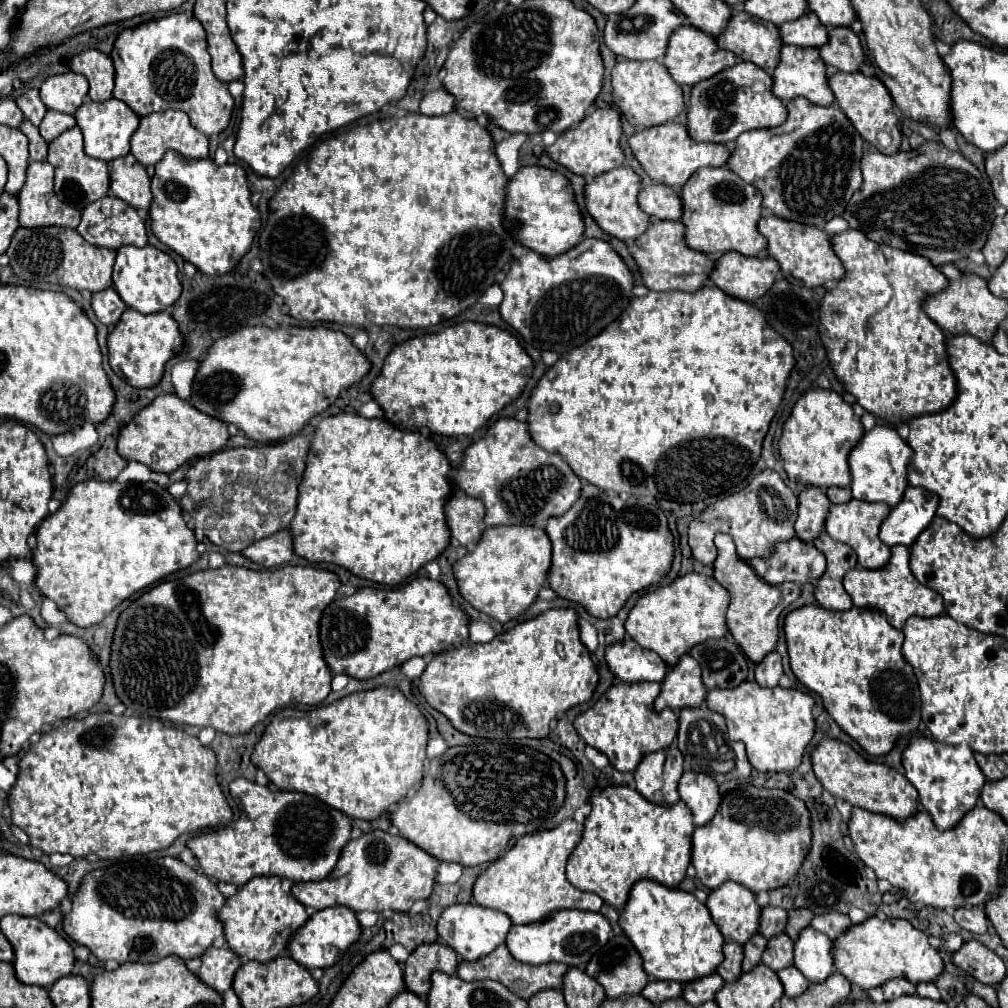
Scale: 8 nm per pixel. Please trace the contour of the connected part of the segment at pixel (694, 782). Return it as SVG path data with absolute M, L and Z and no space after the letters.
M693 770L683 772L677 792L679 792L679 798L693 812L695 826L703 826L705 822L709 822L709 818L713 818L721 802L717 782L713 782L713 778L709 778L707 774L699 774Z

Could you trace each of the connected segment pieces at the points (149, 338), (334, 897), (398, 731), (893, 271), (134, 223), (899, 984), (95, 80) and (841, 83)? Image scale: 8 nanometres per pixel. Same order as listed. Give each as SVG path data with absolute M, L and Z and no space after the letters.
M127 308L121 314L117 326L113 326L107 334L107 354L111 370L137 388L155 386L165 370L169 358L179 354L183 348L183 338L179 334L179 326L169 312L155 312L155 314L141 314L137 310Z
M371 830L345 844L337 866L327 878L319 882L297 882L291 886L291 892L303 906L313 910L347 906L355 912L409 912L415 900L425 900L431 896L437 866L437 858L429 856L403 836Z
M381 686L375 690L343 696L333 704L313 710L299 710L291 706L279 710L257 742L251 762L261 768L269 782L273 782L279 790L315 796L349 818L375 820L421 782L423 762L427 758L427 738L427 720L417 710L417 706L411 704L401 690Z
M847 230L831 238L833 252L843 262L845 276L829 290L819 304L819 336L827 350L829 364L843 388L855 396L867 412L891 426L903 424L913 416L941 412L955 400L955 376L949 368L945 334L923 312L921 302L947 286L947 278L923 256L877 244L857 230Z
M105 196L99 198L83 208L81 214L81 224L77 226L77 232L93 246L103 246L117 250L121 246L133 244L133 246L145 246L147 244L147 232L145 232L145 222L139 218L137 210L129 206L127 202L115 198L115 196Z
M895 978L883 984L883 992L885 992L885 1000L895 1000L897 996L903 994L915 994L915 984L911 984L905 978Z
M85 50L71 60L71 70L89 80L89 98L105 102L113 92L113 62L99 50Z
M835 72L829 76L829 88L835 94L837 106L845 112L849 122L857 128L857 132L883 154L895 154L901 146L901 130L899 120L893 114L893 100L891 94L885 90L883 82L875 76L865 76L861 72Z

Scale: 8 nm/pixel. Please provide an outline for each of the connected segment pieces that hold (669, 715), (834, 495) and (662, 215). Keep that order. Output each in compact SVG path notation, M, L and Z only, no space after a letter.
M657 682L615 684L589 710L579 714L573 722L573 726L575 726L577 734L585 740L585 744L603 752L619 772L633 772L633 766L637 766L637 762L641 760L641 754L645 754L645 750L661 750L661 746L669 746L677 736L677 726L679 726L677 712L673 712L669 708L665 708L661 712L653 710L653 698L657 698L659 688L661 686Z
M829 488L829 490L827 490L827 498L829 498L833 504L849 502L849 500L851 500L851 490L849 490L849 488Z
M651 184L651 186L641 188L637 202L639 202L639 208L651 218L657 218L657 220L679 220L681 218L679 192L669 186Z

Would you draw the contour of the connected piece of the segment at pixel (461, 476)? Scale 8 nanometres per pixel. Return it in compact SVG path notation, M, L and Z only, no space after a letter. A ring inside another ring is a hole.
M515 418L495 420L481 440L465 448L453 482L467 496L483 502L485 526L519 524L543 528L547 518L565 514L581 490L581 480L569 464L561 456L539 448L531 440L527 424Z

